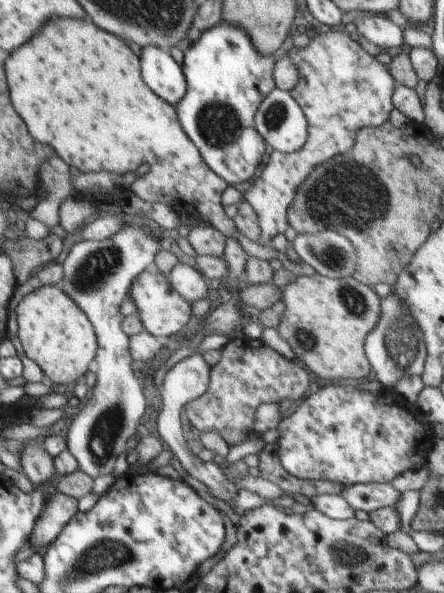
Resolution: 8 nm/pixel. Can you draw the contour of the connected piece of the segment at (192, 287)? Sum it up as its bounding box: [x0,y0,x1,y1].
[170,263,208,303]

